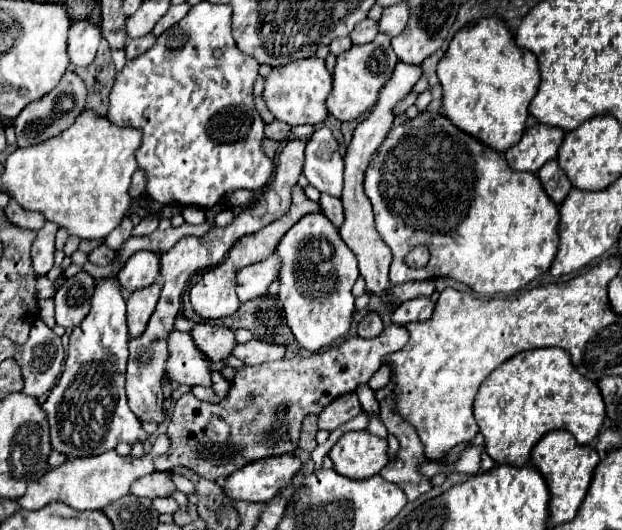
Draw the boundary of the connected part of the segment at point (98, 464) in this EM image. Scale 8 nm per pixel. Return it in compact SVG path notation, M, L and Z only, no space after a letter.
M108 450L100 456L88 458L68 458L62 466L50 470L40 482L32 482L28 486L28 494L18 500L24 510L40 510L46 504L58 500L76 510L102 510L104 506L124 498L130 494L130 486L142 478L144 474L152 474L154 468L154 454L148 452L140 458L134 456L118 456L114 450Z

